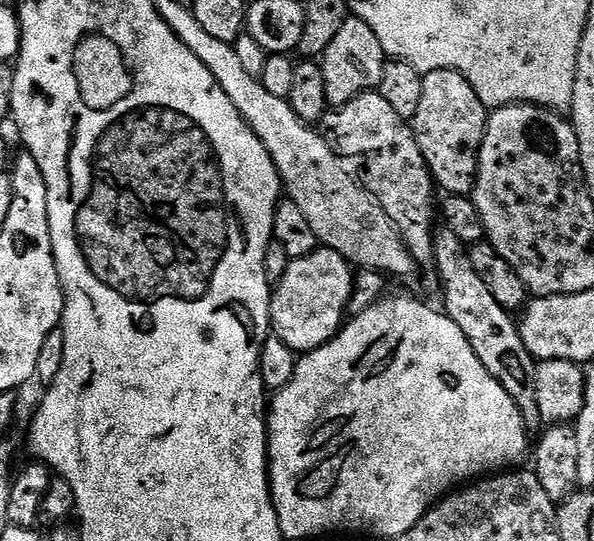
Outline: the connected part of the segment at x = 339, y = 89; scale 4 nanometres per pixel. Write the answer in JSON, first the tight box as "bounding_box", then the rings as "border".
{"bounding_box":[318,16,386,108],"border":[[[349,16],[346,24],[342,24],[338,36],[334,36],[330,48],[326,48],[318,61],[322,68],[322,80],[326,83],[326,100],[329,107],[335,108],[350,104],[350,100],[359,94],[379,91],[386,55],[370,24],[358,17]]]}

